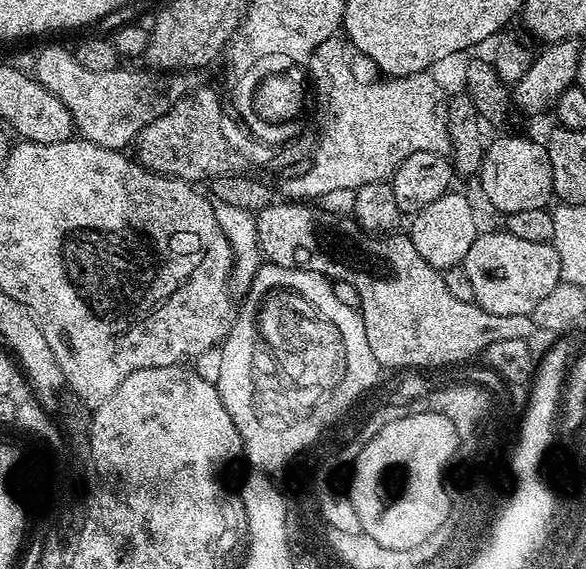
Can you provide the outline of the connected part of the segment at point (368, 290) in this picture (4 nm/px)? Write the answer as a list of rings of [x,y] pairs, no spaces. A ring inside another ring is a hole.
[[[285,200],[286,202],[278,202],[267,204],[257,211],[256,221],[254,224],[254,232],[258,235],[258,248],[262,251],[263,259],[269,265],[283,266],[289,270],[295,269],[296,262],[294,262],[294,226],[298,226],[298,230],[302,233],[302,247],[298,250],[298,258],[301,269],[312,270],[316,274],[321,274],[327,279],[334,282],[347,282],[352,284],[356,290],[356,296],[359,297],[357,309],[362,316],[362,323],[364,324],[364,332],[368,338],[368,348],[372,350],[372,356],[378,361],[379,367],[386,368],[386,366],[396,366],[394,368],[428,368],[426,366],[454,366],[457,362],[466,362],[469,358],[477,359],[483,350],[488,348],[488,344],[496,344],[496,340],[524,340],[525,338],[533,338],[536,334],[536,327],[534,319],[529,314],[513,314],[512,316],[500,316],[499,314],[490,314],[488,311],[482,309],[481,306],[474,302],[461,302],[456,300],[456,296],[452,296],[452,292],[446,290],[446,285],[442,279],[442,274],[435,270],[433,266],[429,266],[426,261],[416,252],[416,248],[412,244],[409,236],[402,232],[391,232],[385,236],[364,236],[363,231],[359,229],[353,221],[334,222],[335,215],[330,212],[321,214],[318,210],[312,210],[311,205],[303,204],[298,200]]]

